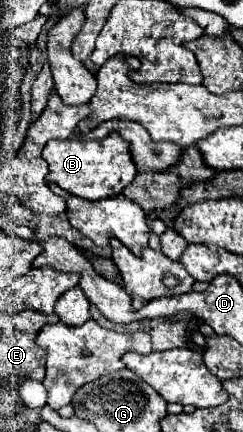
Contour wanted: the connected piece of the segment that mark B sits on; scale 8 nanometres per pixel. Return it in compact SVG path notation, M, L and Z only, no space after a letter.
M111 132L107 138L95 142L81 142L77 138L49 140L43 150L43 158L49 162L49 174L45 182L55 182L69 194L85 200L117 196L137 176L137 166L131 158L131 144L125 142L117 132Z

